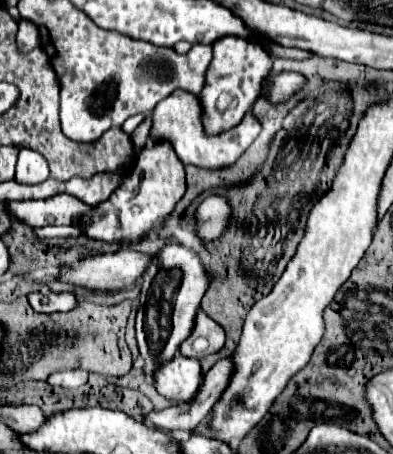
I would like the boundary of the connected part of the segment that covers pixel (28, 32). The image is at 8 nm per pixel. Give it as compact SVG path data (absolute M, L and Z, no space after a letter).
M20 20L20 28L18 28L18 34L16 34L16 46L18 46L18 52L22 52L22 54L28 54L36 46L40 46L38 28L32 22Z

